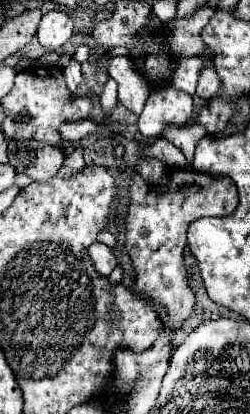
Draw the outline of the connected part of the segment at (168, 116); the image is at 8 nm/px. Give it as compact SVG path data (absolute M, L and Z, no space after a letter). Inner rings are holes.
M167 87L153 91L139 115L139 133L143 137L163 137L167 127L185 127L193 117L193 97L185 91Z

